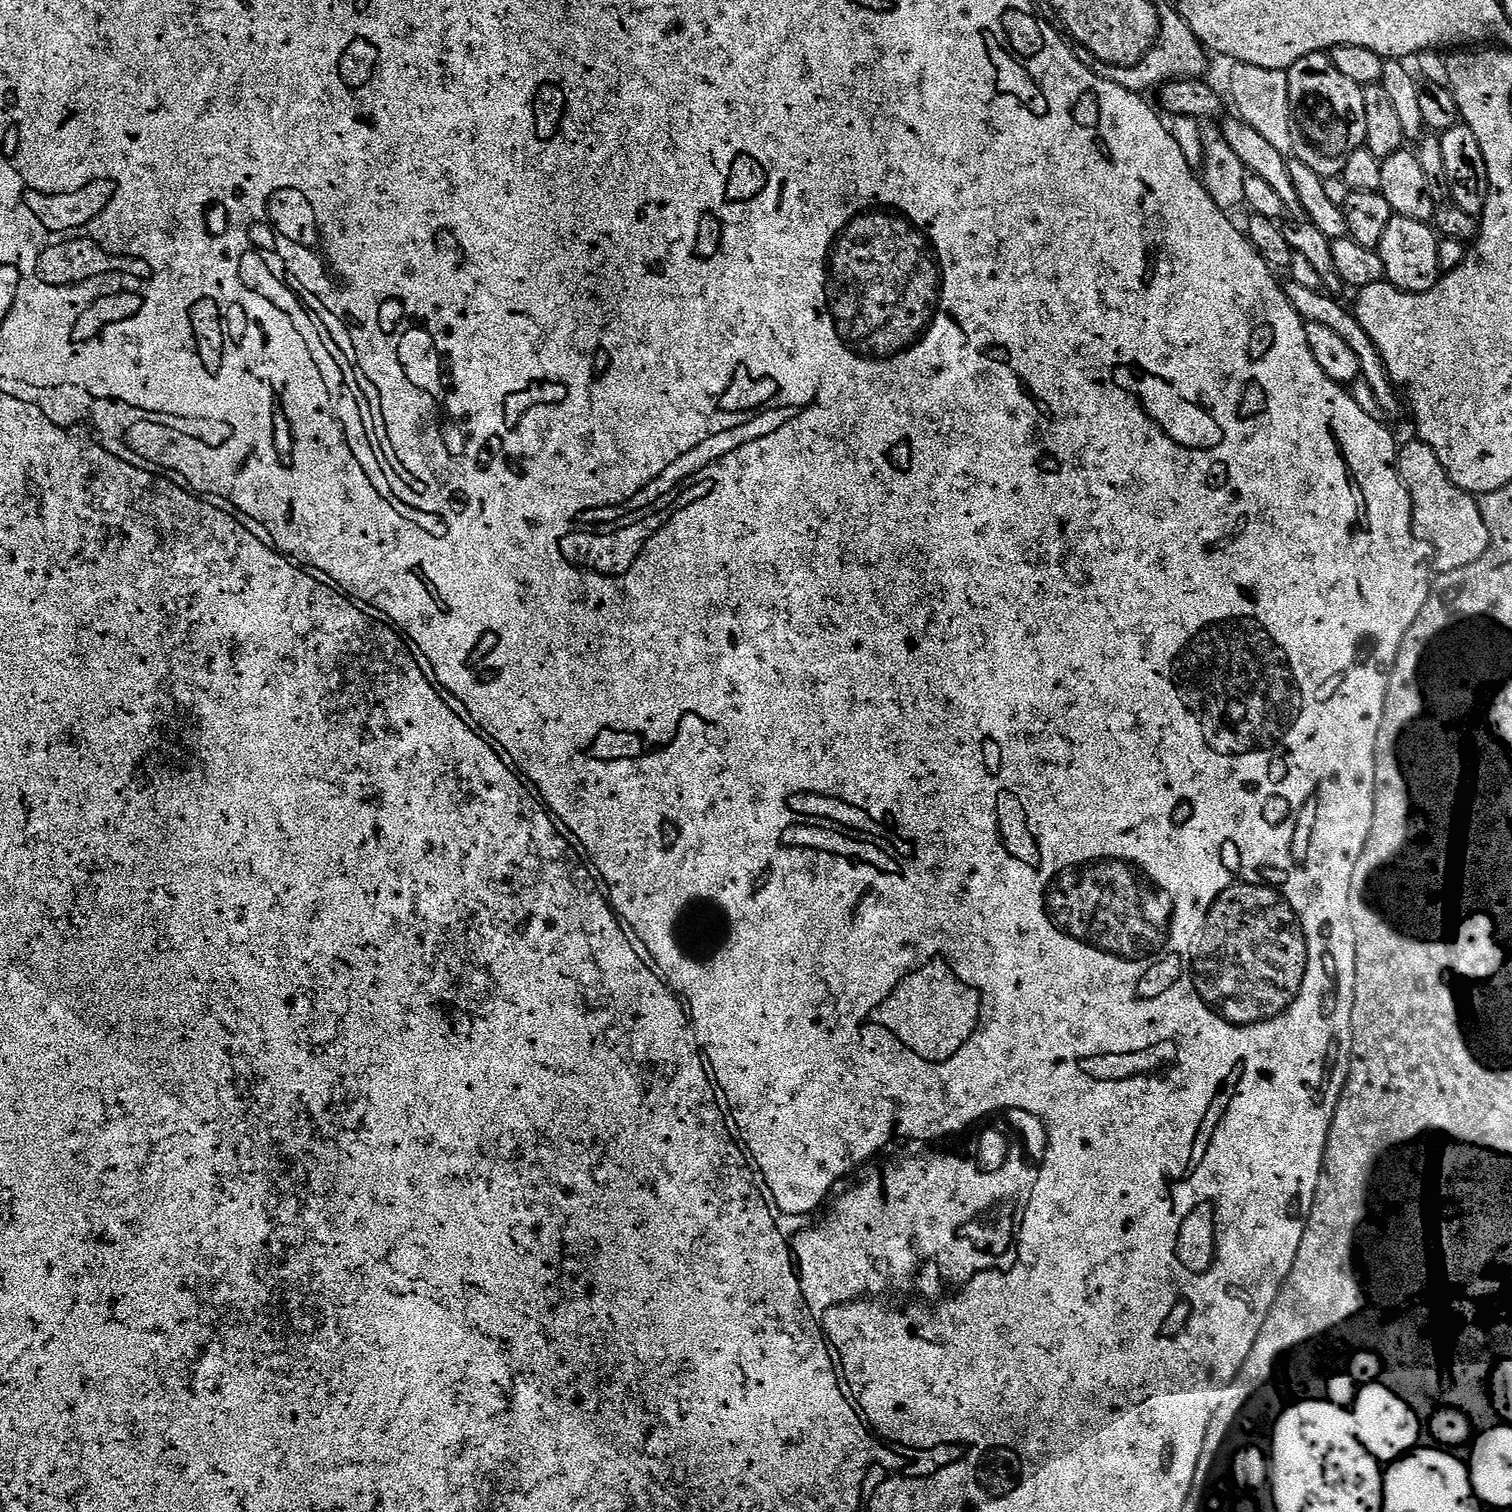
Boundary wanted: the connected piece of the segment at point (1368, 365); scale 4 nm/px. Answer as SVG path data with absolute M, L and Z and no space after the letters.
M1289 279L1287 283L1283 285L1284 293L1287 294L1294 310L1300 315L1300 319L1310 324L1327 326L1330 330L1334 330L1334 334L1338 334L1338 338L1344 339L1350 345L1350 350L1354 350L1354 354L1358 354L1363 383L1368 383L1368 388L1376 395L1377 402L1388 412L1398 411L1401 400L1398 389L1388 376L1382 354L1378 354L1378 346L1374 346L1374 342L1370 342L1370 334L1366 334L1366 330L1362 330L1362 322L1358 322L1355 311L1349 305L1347 308L1346 305L1339 304L1336 301L1337 297L1327 291L1307 288L1294 279Z

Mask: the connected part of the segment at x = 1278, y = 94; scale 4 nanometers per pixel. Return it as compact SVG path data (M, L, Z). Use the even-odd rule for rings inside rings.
M1237 64L1232 66L1233 70L1230 74L1230 90L1234 98L1234 102L1238 108L1237 115L1248 125L1253 126L1254 130L1266 142L1270 143L1285 158L1291 157L1295 153L1293 146L1293 130L1292 115L1290 114L1290 98L1289 98L1289 76L1285 69L1270 70L1266 67L1250 66L1249 64Z

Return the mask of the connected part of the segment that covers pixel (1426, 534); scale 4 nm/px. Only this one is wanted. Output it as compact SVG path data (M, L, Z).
M1413 438L1408 445L1398 452L1400 479L1412 499L1412 528L1416 531L1417 540L1423 542L1434 553L1434 568L1437 573L1453 572L1462 566L1470 566L1488 552L1490 533L1480 513L1477 497L1470 492L1463 492L1450 478L1450 474L1438 462L1438 454L1424 440Z

